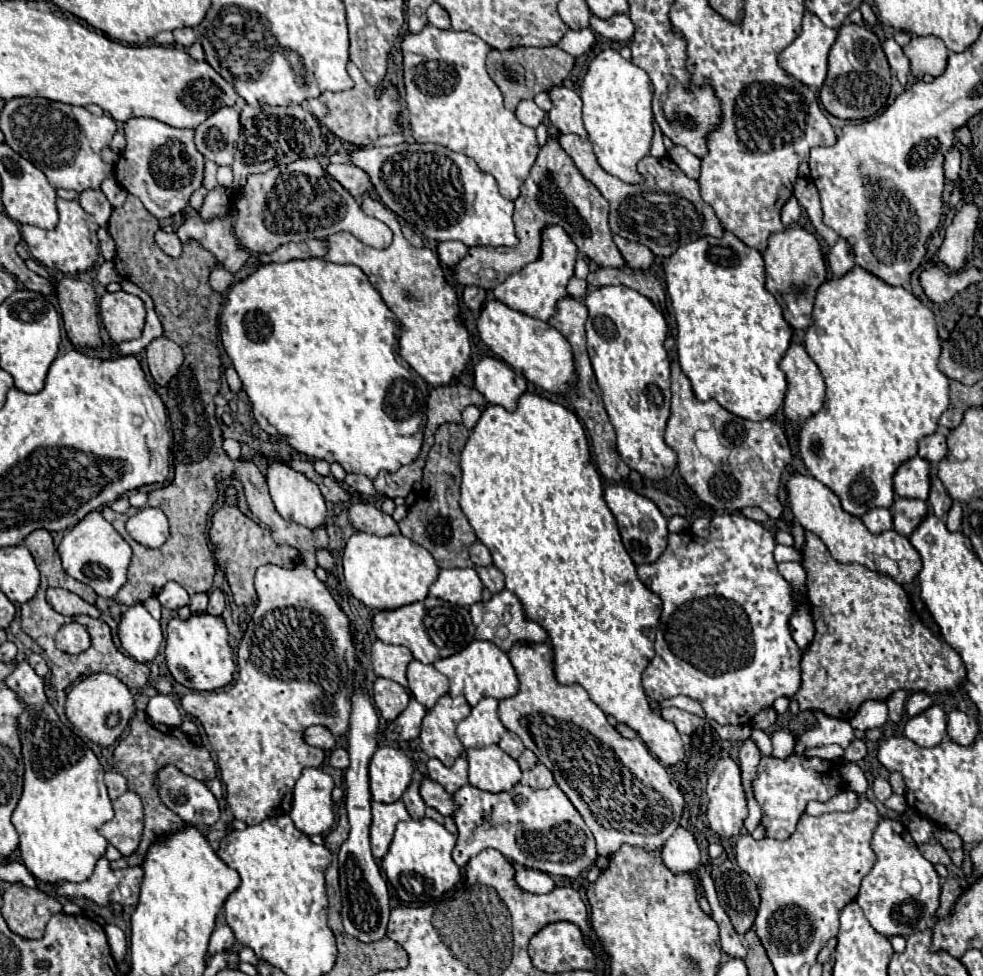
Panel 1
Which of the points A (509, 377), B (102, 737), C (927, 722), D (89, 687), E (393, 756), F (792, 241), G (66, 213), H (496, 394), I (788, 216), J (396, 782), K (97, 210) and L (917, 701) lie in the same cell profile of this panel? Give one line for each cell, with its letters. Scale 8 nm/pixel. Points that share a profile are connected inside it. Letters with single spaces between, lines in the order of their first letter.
A H
B D
C
E J
F
G
I
K
L

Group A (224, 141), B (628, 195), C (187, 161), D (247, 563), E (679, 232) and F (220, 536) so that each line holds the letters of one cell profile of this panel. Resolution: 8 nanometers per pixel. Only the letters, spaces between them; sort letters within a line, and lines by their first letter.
A
B E
C
D F

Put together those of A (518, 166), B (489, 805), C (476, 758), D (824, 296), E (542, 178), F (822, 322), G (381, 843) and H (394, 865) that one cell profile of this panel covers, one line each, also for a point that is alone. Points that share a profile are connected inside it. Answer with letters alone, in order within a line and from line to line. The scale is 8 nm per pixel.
A
B
C
D F
E
G
H

